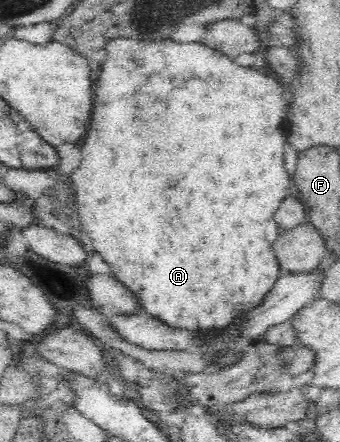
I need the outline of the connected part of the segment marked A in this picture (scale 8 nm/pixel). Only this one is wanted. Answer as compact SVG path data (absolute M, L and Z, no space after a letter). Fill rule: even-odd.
M118 38L110 41L105 47L112 59L106 61L104 75L98 79L92 123L88 137L82 143L82 163L70 176L76 188L75 208L80 215L81 230L92 237L94 249L110 265L111 274L128 288L137 299L143 313L172 329L188 330L194 338L200 338L212 349L212 339L227 337L227 331L240 322L247 321L248 313L263 303L268 293L276 285L283 273L276 257L273 245L281 232L275 221L275 213L282 199L292 192L288 173L284 165L284 144L287 142L286 111L288 102L282 98L284 88L276 79L261 70L244 67L234 63L224 53L202 44L202 42L176 43L169 39L146 40L143 42ZM144 45L144 59L124 59L130 49Z

